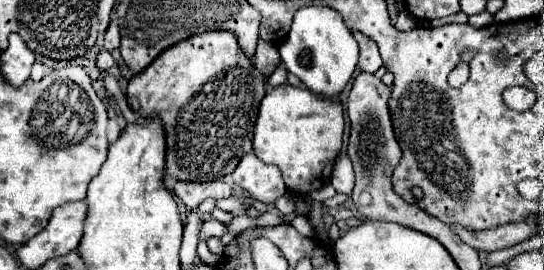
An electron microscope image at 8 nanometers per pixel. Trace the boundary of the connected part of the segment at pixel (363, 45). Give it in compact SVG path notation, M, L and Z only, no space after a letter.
M356 30L352 34L354 34L354 38L356 38L358 46L360 46L360 62L358 62L358 66L362 70L366 70L366 72L376 72L382 66L378 46L368 36L364 36L364 34L356 32Z

